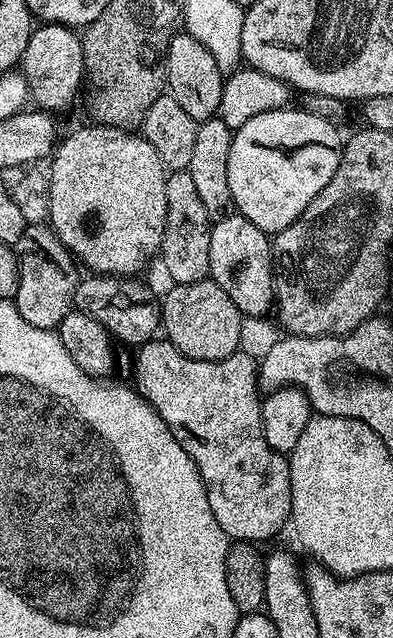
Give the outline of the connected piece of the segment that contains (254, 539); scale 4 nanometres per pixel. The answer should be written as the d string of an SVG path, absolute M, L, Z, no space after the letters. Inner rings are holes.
M153 337L148 342L139 344L137 351L140 351L136 355L136 379L140 382L140 387L138 386L139 394L147 399L148 404L160 414L162 421L166 421L166 425L178 441L178 445L182 445L182 449L186 449L186 453L194 461L194 465L204 482L206 497L210 501L210 513L214 513L214 521L218 521L218 525L222 525L222 529L228 534L229 540L260 545L263 539L272 539L283 527L287 528L292 517L290 469L288 468L288 459L281 452L272 448L270 441L266 441L266 433L262 429L262 413L260 412L262 387L258 382L257 360L244 355L245 353L237 353L218 361L191 359L183 355L173 343L168 342L167 338L164 337Z

